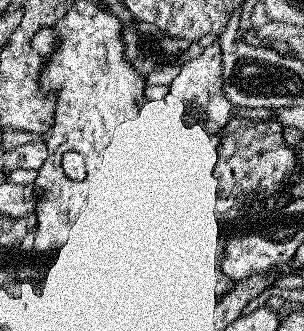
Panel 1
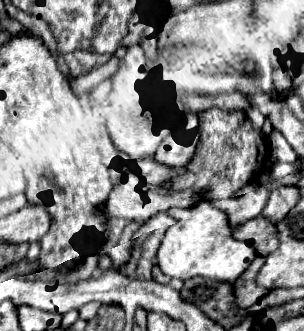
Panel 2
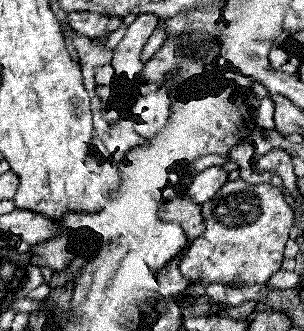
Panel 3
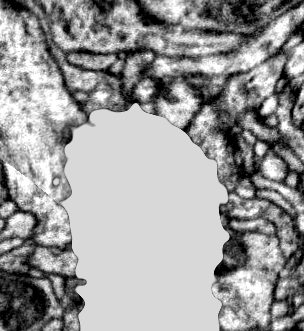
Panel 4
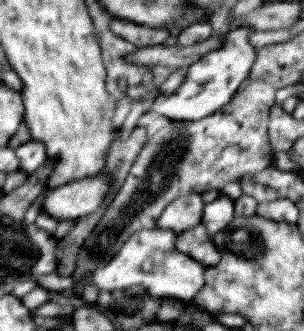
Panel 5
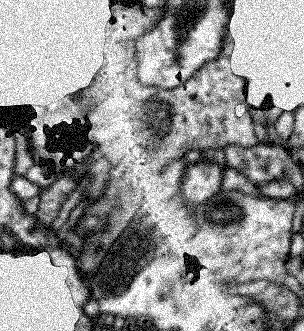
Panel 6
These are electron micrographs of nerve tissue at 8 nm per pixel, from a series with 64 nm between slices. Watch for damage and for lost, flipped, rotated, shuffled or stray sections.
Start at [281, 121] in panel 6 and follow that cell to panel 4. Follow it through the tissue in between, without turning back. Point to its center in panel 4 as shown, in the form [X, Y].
[274, 167]

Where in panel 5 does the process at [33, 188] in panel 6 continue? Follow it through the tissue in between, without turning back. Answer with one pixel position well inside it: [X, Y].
[6, 162]

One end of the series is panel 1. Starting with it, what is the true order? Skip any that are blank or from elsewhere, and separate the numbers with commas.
1, 2, 3, 4, 5, 6

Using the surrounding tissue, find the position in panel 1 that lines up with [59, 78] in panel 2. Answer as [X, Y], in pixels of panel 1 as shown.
[126, 46]

